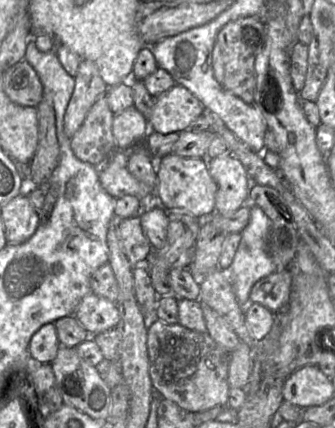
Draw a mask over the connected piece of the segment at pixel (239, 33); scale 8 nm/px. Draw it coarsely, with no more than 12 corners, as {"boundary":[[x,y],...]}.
{"boundary":[[259,17],[224,25],[223,87],[253,104],[254,62],[265,42]]}

